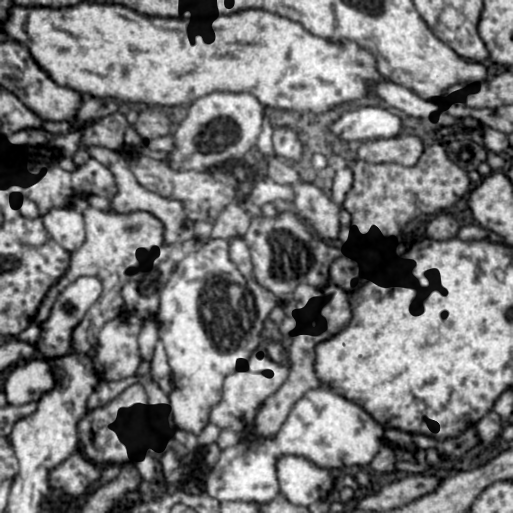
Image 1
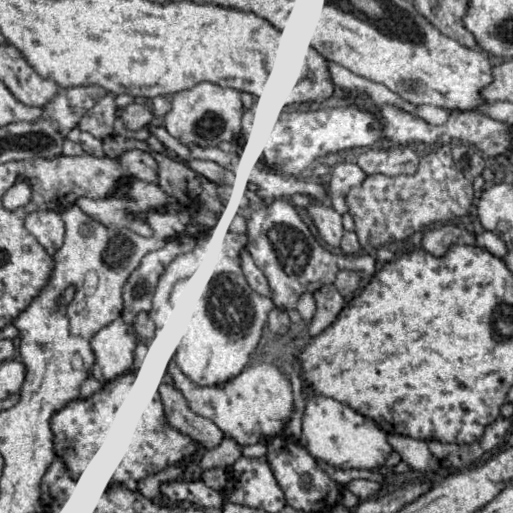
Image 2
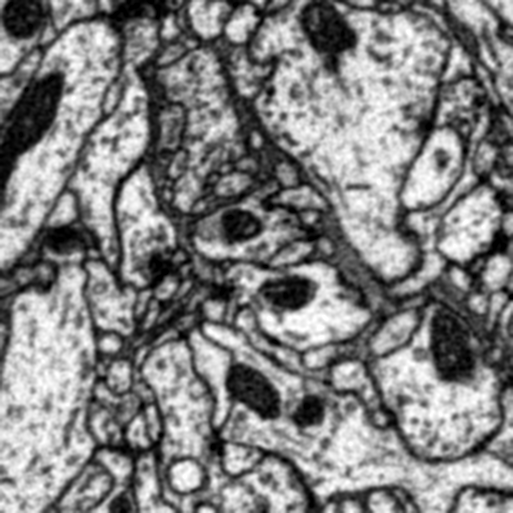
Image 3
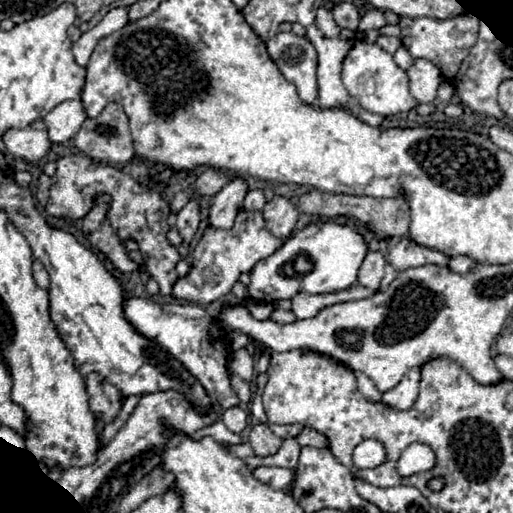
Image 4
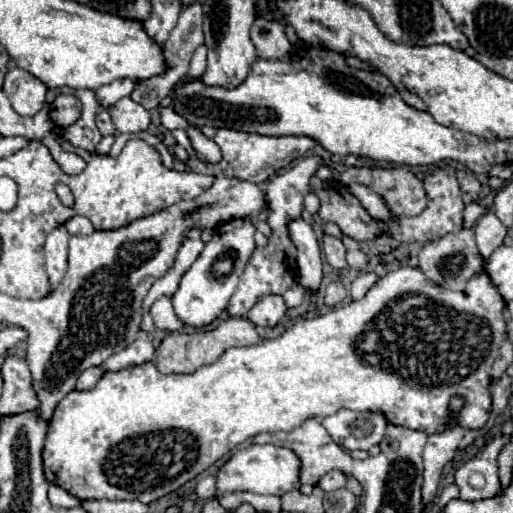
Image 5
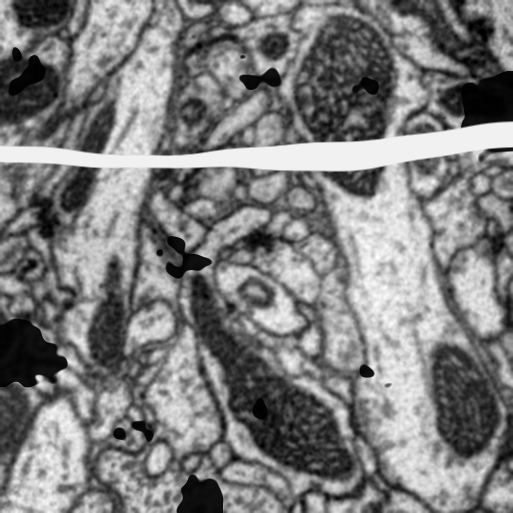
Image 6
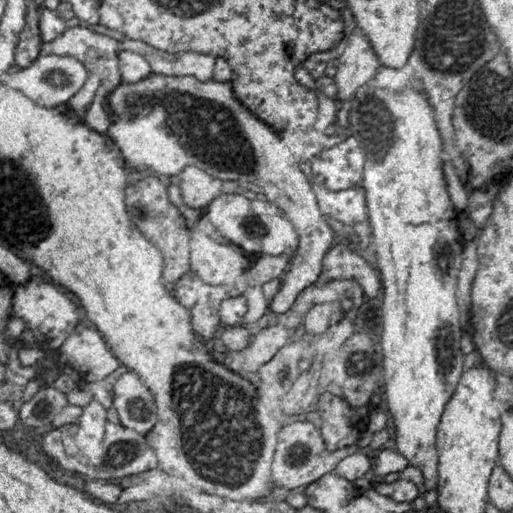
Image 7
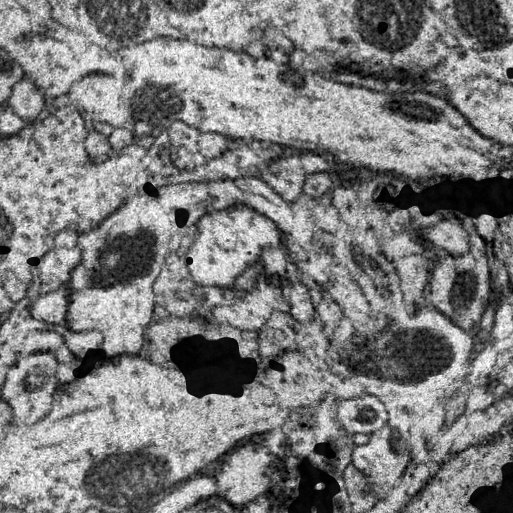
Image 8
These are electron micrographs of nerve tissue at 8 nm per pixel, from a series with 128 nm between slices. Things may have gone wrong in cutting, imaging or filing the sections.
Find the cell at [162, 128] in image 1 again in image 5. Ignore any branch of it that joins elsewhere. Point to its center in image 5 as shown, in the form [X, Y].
[130, 118]

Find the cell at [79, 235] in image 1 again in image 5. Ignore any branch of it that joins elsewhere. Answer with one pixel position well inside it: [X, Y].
[56, 246]

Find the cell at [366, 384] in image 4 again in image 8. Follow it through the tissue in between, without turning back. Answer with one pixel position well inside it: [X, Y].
[68, 238]

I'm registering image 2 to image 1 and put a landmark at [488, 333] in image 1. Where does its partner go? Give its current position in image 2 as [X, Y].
[487, 334]

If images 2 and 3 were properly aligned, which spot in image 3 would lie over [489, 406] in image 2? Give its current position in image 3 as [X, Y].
[400, 24]

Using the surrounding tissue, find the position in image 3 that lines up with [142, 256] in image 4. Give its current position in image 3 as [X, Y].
[187, 166]

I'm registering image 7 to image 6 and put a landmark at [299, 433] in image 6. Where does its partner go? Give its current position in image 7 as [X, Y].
[158, 119]

